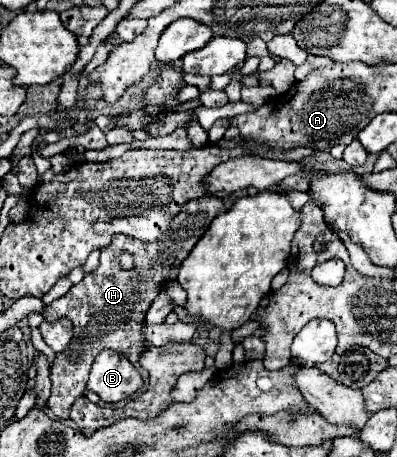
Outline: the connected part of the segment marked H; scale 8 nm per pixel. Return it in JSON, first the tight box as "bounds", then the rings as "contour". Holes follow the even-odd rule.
{"bounds":[44,196,224,420],"contour":[[[202,196],[196,200],[190,200],[184,210],[180,213],[180,236],[168,236],[164,234],[158,238],[158,242],[146,244],[136,238],[116,234],[112,238],[112,244],[100,252],[100,266],[94,274],[86,274],[80,284],[72,286],[70,292],[64,298],[54,300],[50,306],[44,308],[44,318],[70,318],[74,326],[74,338],[70,342],[70,348],[62,354],[56,356],[50,372],[52,372],[52,396],[48,398],[48,408],[50,412],[60,418],[68,420],[70,418],[70,408],[76,402],[76,398],[86,396],[94,404],[102,407],[110,407],[100,400],[99,396],[92,394],[86,388],[88,374],[90,374],[90,364],[96,358],[98,352],[104,348],[112,348],[116,352],[124,352],[134,366],[140,372],[144,385],[133,394],[133,400],[146,392],[149,386],[148,372],[140,367],[138,361],[142,352],[146,350],[142,328],[144,328],[144,316],[150,308],[150,304],[156,300],[164,284],[174,282],[178,276],[178,270],[182,262],[188,258],[196,242],[202,238],[210,222],[224,212],[224,202],[218,196]],[[120,252],[130,252],[134,256],[134,268],[124,270],[118,262]]]}

